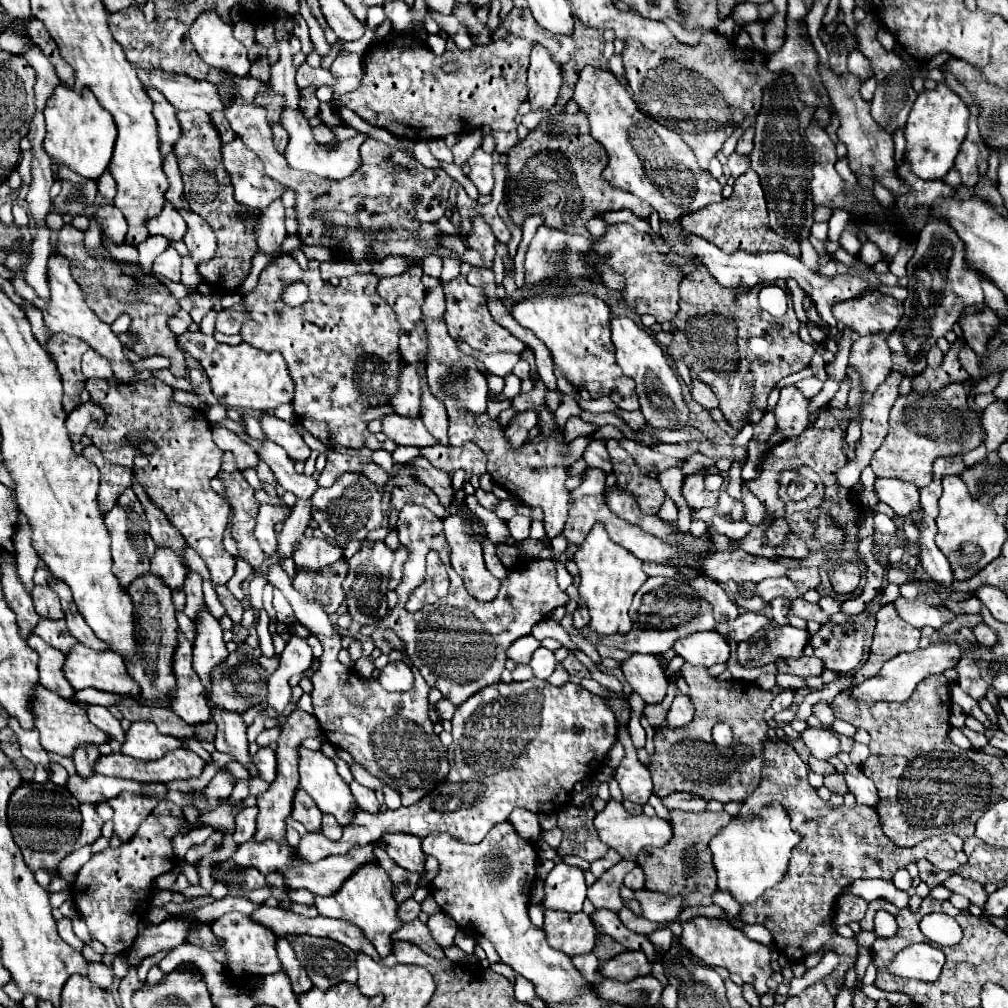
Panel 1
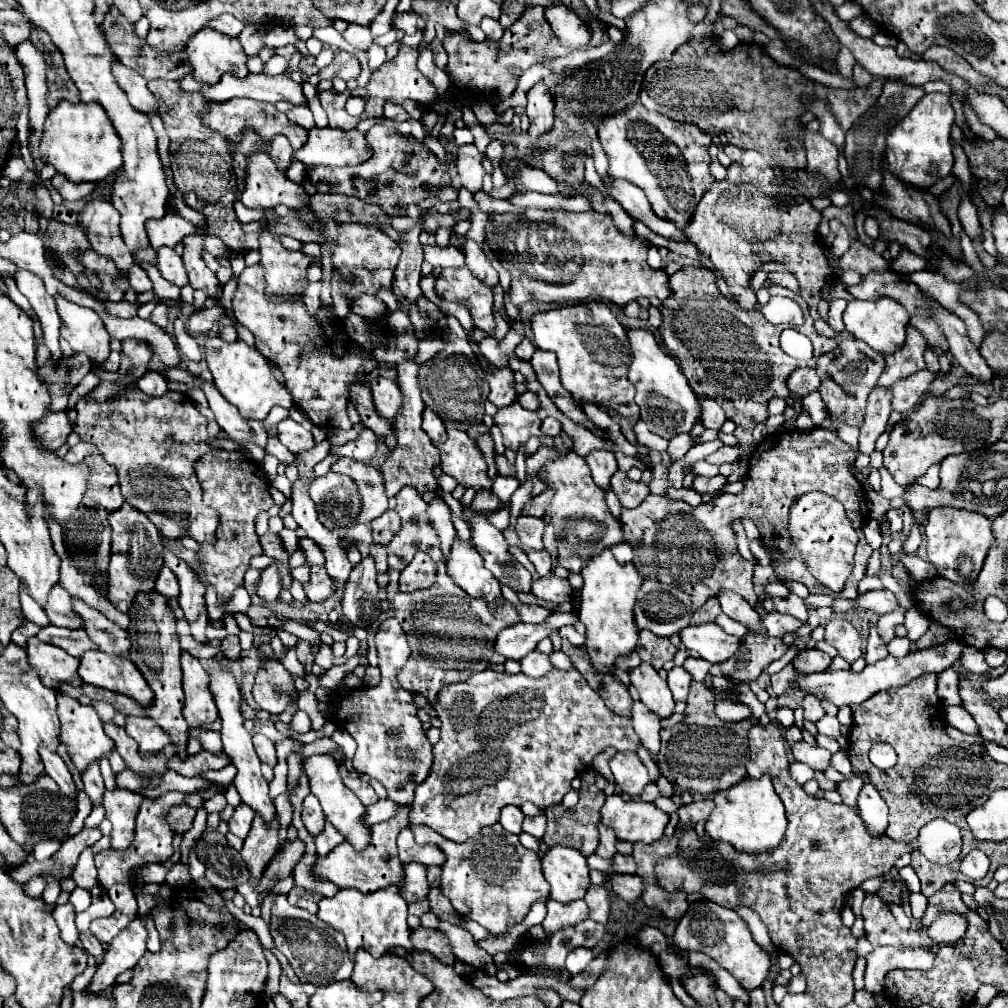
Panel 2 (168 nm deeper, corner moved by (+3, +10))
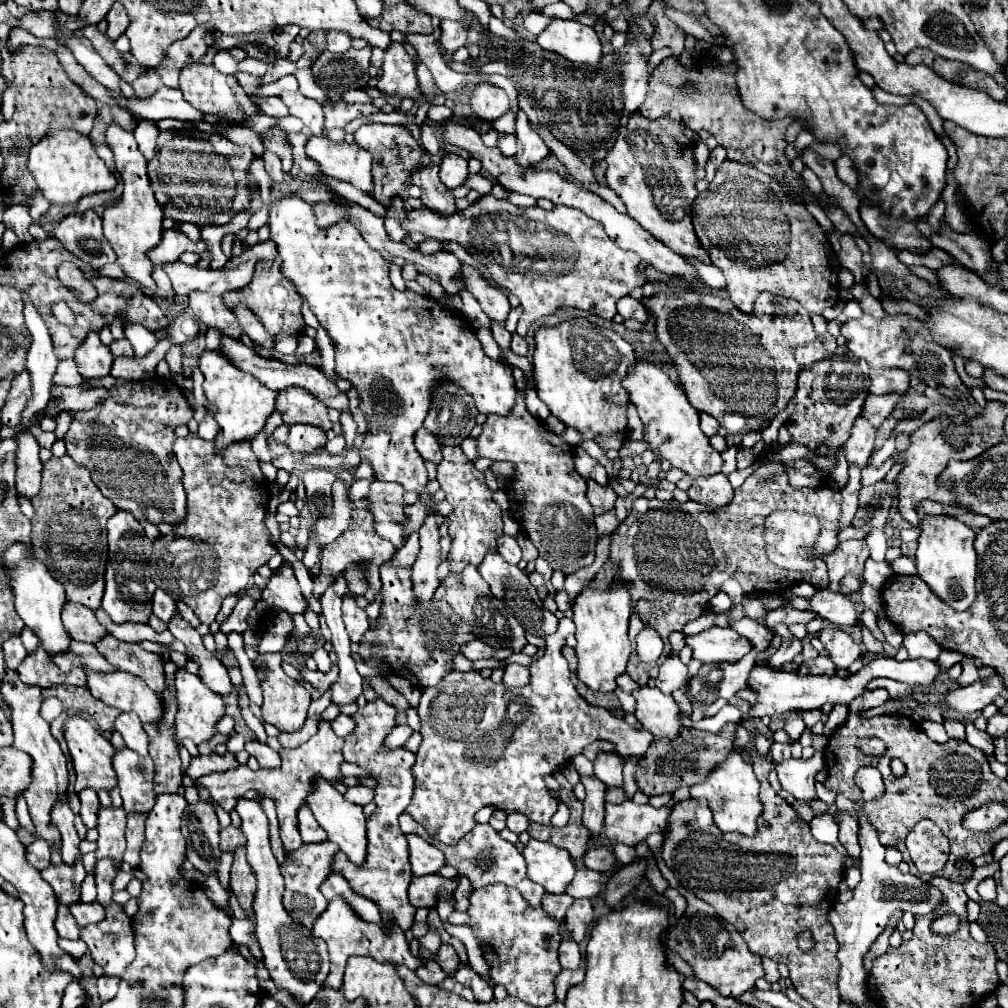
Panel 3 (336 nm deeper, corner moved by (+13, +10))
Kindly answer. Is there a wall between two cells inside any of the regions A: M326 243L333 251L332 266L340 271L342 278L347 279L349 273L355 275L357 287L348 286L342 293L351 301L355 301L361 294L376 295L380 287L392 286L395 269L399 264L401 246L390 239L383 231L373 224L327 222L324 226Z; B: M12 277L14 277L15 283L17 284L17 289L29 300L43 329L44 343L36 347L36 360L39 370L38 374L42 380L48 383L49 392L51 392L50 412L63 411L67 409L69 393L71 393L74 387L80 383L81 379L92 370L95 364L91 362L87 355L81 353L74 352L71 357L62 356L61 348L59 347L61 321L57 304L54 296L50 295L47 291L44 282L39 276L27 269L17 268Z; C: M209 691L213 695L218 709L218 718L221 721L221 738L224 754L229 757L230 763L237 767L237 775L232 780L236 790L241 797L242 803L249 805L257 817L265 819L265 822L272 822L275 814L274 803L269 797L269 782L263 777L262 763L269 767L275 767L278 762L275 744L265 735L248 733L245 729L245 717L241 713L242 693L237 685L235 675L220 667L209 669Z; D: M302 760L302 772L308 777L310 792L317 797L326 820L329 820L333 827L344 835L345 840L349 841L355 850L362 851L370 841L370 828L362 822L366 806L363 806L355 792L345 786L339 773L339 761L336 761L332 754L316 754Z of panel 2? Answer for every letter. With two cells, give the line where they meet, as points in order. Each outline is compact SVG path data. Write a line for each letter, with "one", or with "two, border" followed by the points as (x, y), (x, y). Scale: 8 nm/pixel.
A: one
B: two, border (44, 343), (54, 360), (62, 357)
C: two, border (252, 734), (251, 742), (255, 754), (262, 762)
D: one

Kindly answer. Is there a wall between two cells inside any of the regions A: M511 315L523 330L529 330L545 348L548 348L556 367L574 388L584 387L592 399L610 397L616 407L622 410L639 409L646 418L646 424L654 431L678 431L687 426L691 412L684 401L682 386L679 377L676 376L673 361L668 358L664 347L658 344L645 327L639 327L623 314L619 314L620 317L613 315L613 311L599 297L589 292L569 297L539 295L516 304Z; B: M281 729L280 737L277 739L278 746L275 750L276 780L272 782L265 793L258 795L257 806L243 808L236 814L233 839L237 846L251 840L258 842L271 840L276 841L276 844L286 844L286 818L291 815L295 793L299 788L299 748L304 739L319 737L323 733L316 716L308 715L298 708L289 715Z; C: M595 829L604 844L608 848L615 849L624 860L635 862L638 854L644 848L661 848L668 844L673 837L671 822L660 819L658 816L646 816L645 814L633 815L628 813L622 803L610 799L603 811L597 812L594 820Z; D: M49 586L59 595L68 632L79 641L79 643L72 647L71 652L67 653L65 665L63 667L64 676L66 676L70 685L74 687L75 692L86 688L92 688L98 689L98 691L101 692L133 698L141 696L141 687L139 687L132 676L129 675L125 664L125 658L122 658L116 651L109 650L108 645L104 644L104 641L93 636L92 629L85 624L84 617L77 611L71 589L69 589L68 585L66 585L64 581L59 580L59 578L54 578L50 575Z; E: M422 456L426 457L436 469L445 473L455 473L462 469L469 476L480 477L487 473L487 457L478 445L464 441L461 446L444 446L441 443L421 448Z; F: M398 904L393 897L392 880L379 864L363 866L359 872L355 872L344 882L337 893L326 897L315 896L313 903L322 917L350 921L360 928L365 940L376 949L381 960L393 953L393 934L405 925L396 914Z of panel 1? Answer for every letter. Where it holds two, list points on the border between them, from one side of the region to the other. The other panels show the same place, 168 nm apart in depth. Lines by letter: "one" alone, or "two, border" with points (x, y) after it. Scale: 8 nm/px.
A: two, border (612, 314), (610, 338), (615, 360), (621, 371), (635, 383), (639, 409)
B: two, border (257, 806), (256, 828), (253, 839)
C: one
D: two, border (79, 643), (82, 642), (96, 651), (108, 650)
E: one
F: one

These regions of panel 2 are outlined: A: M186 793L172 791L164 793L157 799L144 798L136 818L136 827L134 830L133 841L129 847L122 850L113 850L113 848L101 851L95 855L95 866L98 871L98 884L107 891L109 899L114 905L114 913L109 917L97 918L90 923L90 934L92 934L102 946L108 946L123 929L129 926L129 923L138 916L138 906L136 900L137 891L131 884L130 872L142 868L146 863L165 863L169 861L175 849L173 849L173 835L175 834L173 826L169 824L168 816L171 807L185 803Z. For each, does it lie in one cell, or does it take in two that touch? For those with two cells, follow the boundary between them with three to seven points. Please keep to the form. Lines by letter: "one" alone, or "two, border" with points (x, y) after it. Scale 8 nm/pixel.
A: one

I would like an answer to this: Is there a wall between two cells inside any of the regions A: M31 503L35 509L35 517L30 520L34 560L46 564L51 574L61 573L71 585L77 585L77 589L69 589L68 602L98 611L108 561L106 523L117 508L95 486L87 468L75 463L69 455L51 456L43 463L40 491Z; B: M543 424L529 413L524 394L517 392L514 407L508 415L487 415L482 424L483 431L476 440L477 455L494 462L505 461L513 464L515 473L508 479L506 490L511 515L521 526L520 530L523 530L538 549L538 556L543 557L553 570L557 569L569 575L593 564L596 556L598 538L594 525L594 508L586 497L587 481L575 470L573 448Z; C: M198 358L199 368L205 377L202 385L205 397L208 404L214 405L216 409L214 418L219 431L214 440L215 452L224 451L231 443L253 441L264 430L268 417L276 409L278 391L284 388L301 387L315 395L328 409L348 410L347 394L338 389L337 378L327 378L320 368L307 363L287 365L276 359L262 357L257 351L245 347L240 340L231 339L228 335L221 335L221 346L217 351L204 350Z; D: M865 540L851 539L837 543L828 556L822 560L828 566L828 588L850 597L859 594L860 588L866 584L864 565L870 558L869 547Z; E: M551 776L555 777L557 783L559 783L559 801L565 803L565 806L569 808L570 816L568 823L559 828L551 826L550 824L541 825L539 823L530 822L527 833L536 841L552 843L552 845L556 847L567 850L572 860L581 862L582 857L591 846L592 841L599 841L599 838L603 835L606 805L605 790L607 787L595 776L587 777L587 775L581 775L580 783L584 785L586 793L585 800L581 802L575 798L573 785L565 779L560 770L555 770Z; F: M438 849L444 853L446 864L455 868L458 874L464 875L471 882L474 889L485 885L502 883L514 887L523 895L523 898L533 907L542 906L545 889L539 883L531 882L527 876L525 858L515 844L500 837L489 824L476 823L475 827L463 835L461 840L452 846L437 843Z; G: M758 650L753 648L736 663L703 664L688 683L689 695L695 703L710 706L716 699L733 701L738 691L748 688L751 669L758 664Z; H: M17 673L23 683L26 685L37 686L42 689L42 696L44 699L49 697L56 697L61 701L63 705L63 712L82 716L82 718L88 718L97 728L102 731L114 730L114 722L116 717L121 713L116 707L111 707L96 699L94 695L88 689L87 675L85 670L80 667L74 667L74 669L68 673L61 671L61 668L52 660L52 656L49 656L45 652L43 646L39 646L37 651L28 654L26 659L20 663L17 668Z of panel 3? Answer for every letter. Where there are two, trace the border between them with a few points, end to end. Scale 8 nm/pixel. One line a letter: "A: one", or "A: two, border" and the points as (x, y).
A: one
B: one
C: two, border (218, 350), (235, 366), (252, 375), (269, 389), (277, 392)
D: two, border (861, 586), (859, 581), (850, 573), (840, 581), (841, 591)
E: two, border (582, 802), (581, 821), (590, 832), (592, 840)
F: one
G: one
H: two, border (87, 688), (85, 686), (56, 684), (45, 687), (42, 690)

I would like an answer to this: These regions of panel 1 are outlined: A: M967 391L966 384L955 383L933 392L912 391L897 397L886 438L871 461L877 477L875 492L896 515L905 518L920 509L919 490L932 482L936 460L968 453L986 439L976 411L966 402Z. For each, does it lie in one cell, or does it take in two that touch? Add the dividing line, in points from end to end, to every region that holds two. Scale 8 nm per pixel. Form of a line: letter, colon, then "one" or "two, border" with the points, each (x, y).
A: two, border (877, 478), (881, 476), (908, 480), (919, 489)

